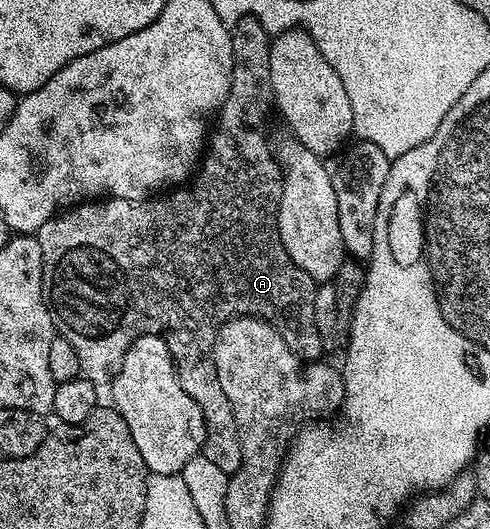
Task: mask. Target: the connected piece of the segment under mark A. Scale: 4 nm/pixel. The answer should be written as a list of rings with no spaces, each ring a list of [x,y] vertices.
[[[243,16],[231,28],[231,41],[233,42],[233,74],[229,94],[225,98],[223,107],[217,113],[219,125],[214,125],[209,136],[209,147],[201,161],[201,167],[197,175],[186,186],[178,190],[168,191],[158,198],[146,200],[116,200],[104,199],[102,202],[83,202],[78,206],[72,206],[46,220],[37,233],[37,239],[41,246],[41,258],[43,259],[43,287],[45,299],[50,307],[52,317],[57,325],[58,335],[64,336],[69,342],[73,342],[73,350],[77,350],[77,362],[84,380],[93,382],[96,386],[110,385],[115,376],[121,370],[121,362],[125,354],[131,348],[131,343],[142,336],[162,336],[166,342],[171,358],[175,362],[175,373],[179,376],[181,386],[197,406],[201,406],[201,414],[205,422],[205,438],[203,439],[202,455],[214,462],[222,472],[228,474],[237,471],[243,464],[243,455],[239,445],[239,431],[233,418],[233,406],[229,398],[225,398],[225,390],[221,390],[221,382],[217,378],[217,366],[213,362],[213,350],[215,339],[226,320],[232,320],[235,316],[257,316],[261,320],[267,320],[285,338],[289,350],[304,362],[315,362],[325,347],[323,335],[315,321],[315,290],[317,282],[285,250],[279,233],[279,203],[283,186],[281,183],[281,164],[278,159],[267,149],[267,136],[263,131],[267,128],[267,111],[272,111],[273,97],[271,87],[268,84],[267,59],[270,56],[272,37],[263,29],[261,22],[257,22],[251,16]]]

